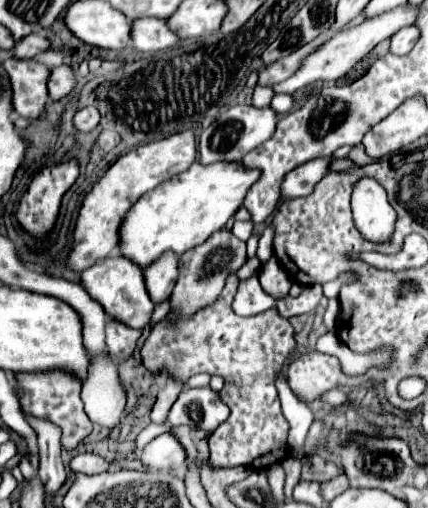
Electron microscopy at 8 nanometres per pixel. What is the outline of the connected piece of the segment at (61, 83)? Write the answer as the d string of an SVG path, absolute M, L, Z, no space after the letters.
M59 65L59 67L53 67L51 73L49 73L49 95L53 101L65 97L73 85L75 85L75 73L71 67L67 65Z

